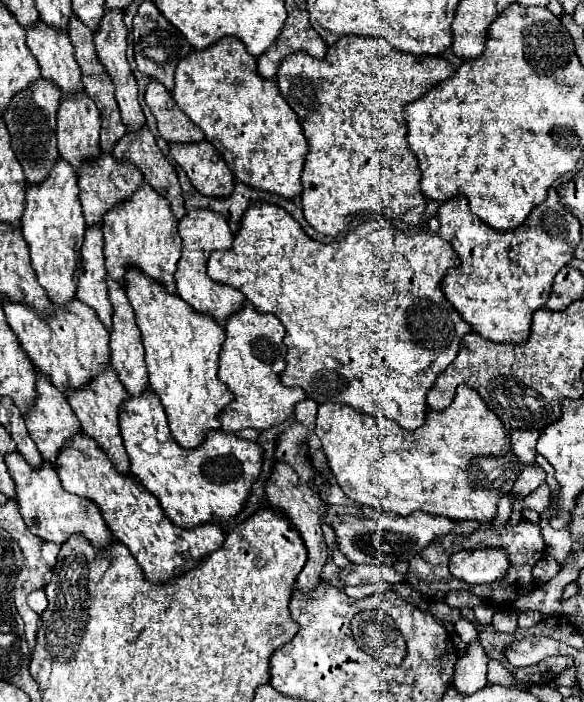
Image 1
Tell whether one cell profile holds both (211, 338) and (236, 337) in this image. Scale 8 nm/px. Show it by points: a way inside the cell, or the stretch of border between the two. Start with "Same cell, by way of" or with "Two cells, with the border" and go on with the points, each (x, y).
Two cells, with the border (218, 418), (223, 408), (229, 402), (232, 402), (233, 399), (232, 392), (227, 384), (221, 382), (218, 377), (219, 352), (226, 338), (223, 324)

